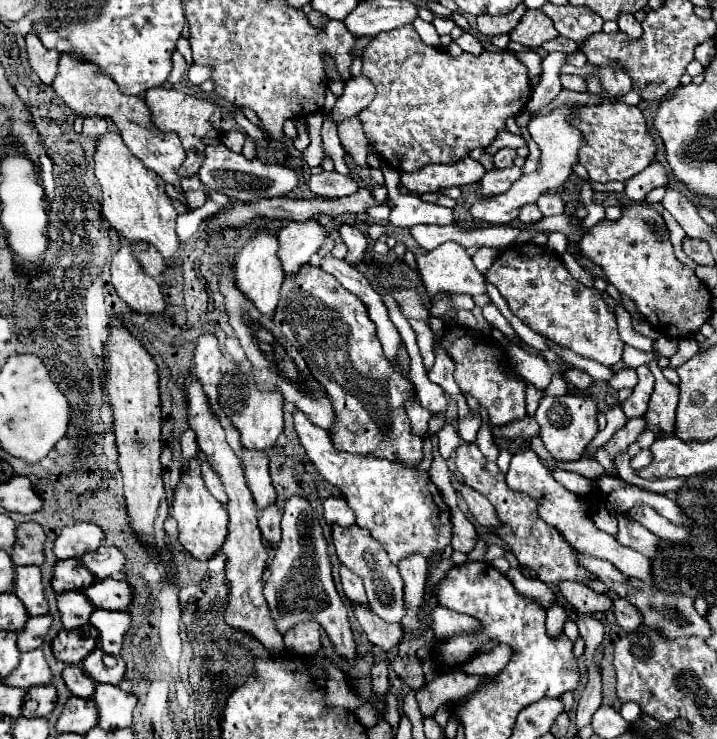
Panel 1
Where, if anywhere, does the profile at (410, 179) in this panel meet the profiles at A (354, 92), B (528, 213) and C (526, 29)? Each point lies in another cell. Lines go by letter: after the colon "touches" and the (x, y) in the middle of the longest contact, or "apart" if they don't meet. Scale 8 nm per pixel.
A: apart
B: apart
C: apart

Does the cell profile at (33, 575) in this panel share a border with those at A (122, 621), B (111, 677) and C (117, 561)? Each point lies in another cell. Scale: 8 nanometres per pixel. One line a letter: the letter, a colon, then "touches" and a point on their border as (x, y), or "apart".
A: apart
B: apart
C: apart

